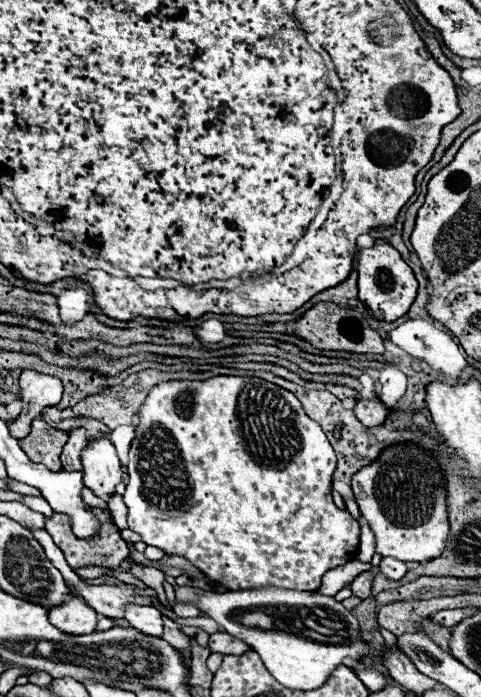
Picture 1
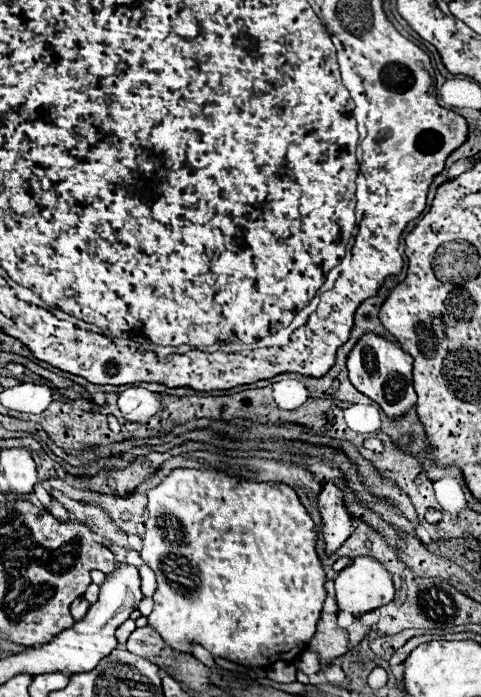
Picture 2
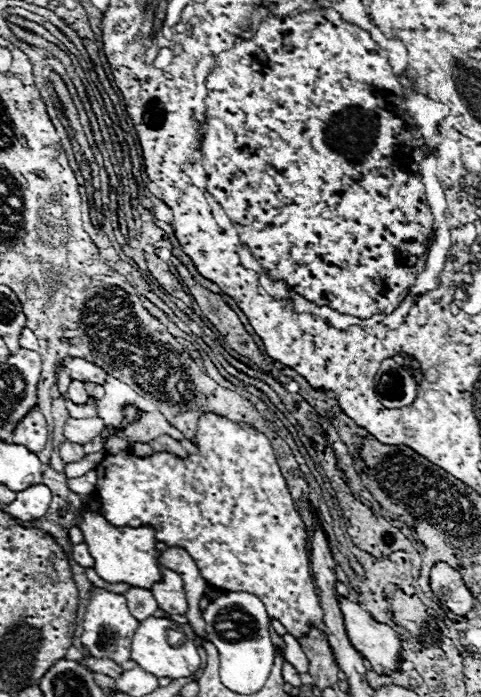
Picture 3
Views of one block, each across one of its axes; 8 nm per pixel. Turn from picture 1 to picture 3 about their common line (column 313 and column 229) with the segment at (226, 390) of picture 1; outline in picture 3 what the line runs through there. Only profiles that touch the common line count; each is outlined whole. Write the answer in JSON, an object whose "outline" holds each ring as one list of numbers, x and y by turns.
{"outline":[[206,412,198,420,194,446,196,452,186,458,178,458,170,452,140,458,130,450,106,454,96,466,96,492,102,500,102,514,114,526,150,524,156,530,158,542,188,550,208,586,258,596,266,606,268,618,284,624,294,638,306,636,310,626,324,630,320,598,310,574,308,528,294,506,270,440,250,424,232,422,214,412]]}

